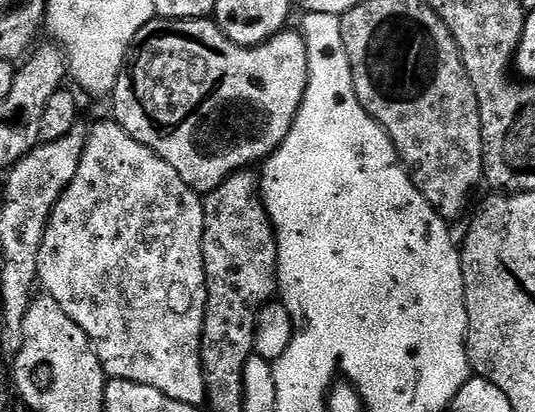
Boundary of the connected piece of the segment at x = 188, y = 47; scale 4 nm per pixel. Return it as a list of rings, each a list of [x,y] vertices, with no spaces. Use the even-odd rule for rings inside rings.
[[[195,18],[189,22],[153,20],[142,27],[132,46],[128,49],[127,61],[124,63],[123,70],[117,77],[117,84],[110,95],[110,101],[112,101],[111,117],[123,130],[130,132],[130,136],[134,136],[134,140],[138,140],[138,144],[149,146],[159,158],[166,160],[166,164],[170,164],[170,168],[174,168],[174,172],[178,172],[178,176],[182,176],[182,180],[186,180],[186,184],[191,190],[195,190],[197,194],[203,196],[209,194],[214,188],[218,188],[218,184],[226,181],[231,174],[263,163],[284,143],[294,120],[298,116],[298,108],[304,99],[307,83],[308,57],[306,56],[306,44],[303,34],[295,29],[285,28],[279,34],[273,35],[267,42],[258,46],[240,46],[230,41],[215,21],[207,18]]]

